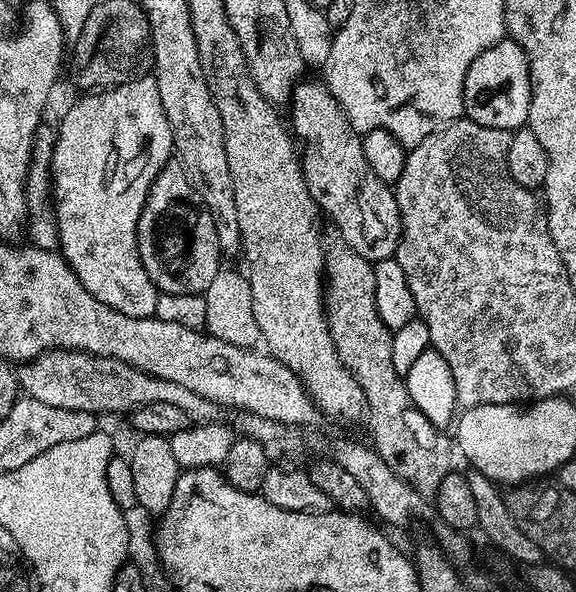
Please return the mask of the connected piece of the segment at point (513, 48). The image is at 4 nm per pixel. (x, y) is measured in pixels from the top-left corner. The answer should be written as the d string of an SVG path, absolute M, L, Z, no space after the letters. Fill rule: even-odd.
M505 39L494 43L466 71L466 83L464 84L464 117L467 120L478 123L482 127L494 127L495 129L507 129L515 131L527 122L530 111L530 99L532 98L532 76L528 70L528 57L518 47L518 43L511 39Z

